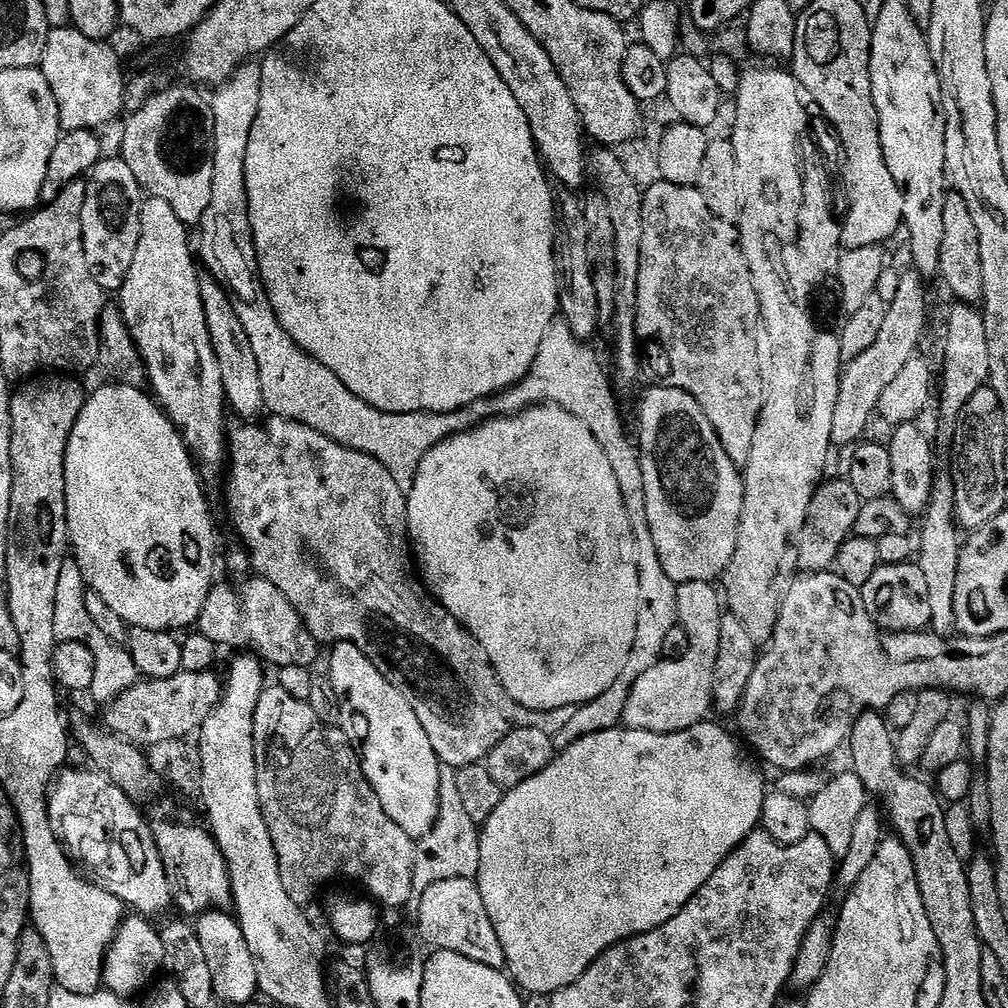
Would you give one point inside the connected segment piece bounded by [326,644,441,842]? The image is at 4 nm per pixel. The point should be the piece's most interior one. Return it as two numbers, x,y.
401,766

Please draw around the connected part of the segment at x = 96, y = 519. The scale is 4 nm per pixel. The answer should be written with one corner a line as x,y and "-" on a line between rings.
108,382
104,388
91,393
85,399
82,406
82,414
78,414
78,422
74,422
74,430
70,434
70,442
66,446
66,510
68,511
68,538
70,541
71,551
74,553
74,558
78,562
78,566
84,575
85,585
91,591
98,594
98,598
103,598
106,601
106,606
110,606
110,610
114,610
114,614
118,614
118,618
122,618
129,628
141,628
142,630
162,630
163,632
175,633
176,628
188,628
199,621
202,614
202,606
206,606
206,598
210,594
214,577
212,575
216,572
216,528
212,525
212,512
208,509
208,500
204,497
204,488
200,485
201,473
198,471
197,465
194,463
194,457
188,451
188,446
184,442
183,436
180,434
180,429
168,419
163,408
147,391
139,388
131,388
125,384
117,384
115,382

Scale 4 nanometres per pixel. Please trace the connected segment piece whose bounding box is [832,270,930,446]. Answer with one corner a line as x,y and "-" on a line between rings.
909,270
900,280
900,285
896,288
892,300
888,304
888,313
882,321
882,330
878,330
878,338
874,342
874,346
870,346
870,350
862,350
862,354
858,354
858,358
847,361
843,365
840,374
840,389
838,390
838,402
834,406
834,422
832,423
832,442
833,445
848,444
852,446
861,439
860,436
868,428
868,423
872,420
872,415
877,415
880,407
880,399
882,398
882,390
886,390
886,386
890,386
890,382
894,382
894,378
898,378
898,373
902,371
902,366
906,366
906,362
910,362
910,358
917,355
920,339
924,336
924,327
928,324
928,300
930,304
930,292
924,289
925,281
921,279
915,271

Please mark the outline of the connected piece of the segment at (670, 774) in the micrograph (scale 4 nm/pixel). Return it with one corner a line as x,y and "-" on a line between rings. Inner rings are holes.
711,722
695,724
684,732
666,734
623,726
606,728
583,736
569,748
559,749
541,772
535,772
518,786
507,789
494,814
490,814
488,821
480,828
480,857
475,882
482,894
482,902
486,902
486,914
490,914
490,922
498,934
498,942
502,942
507,975
514,981
517,989
533,996
551,997
552,993
561,992
566,986
578,982
578,978
582,978
584,971
607,948
670,922
670,918
674,918
674,914
678,914
678,910
682,910
690,902
690,898
694,898
694,894
710,879
714,870
718,870
720,863
751,832
757,831
765,795
763,778
740,753
731,734

